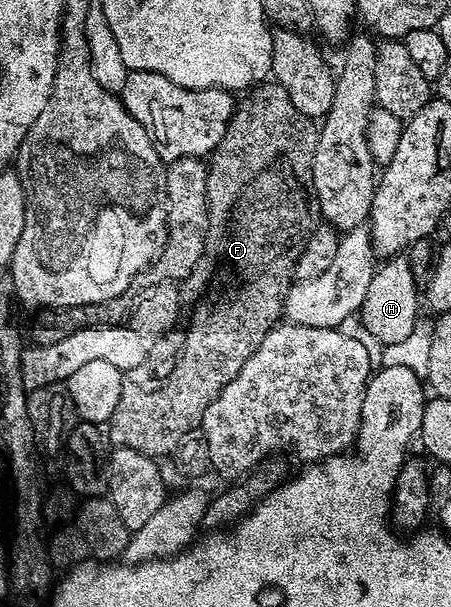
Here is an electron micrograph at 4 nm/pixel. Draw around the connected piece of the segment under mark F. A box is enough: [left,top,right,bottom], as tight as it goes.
[106,82,321,458]

